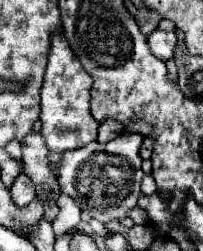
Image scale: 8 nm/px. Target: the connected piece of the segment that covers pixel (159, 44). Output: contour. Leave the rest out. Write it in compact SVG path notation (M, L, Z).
M155 30L153 34L149 34L149 48L163 62L175 58L175 48L177 48L177 36L175 36L175 32Z

